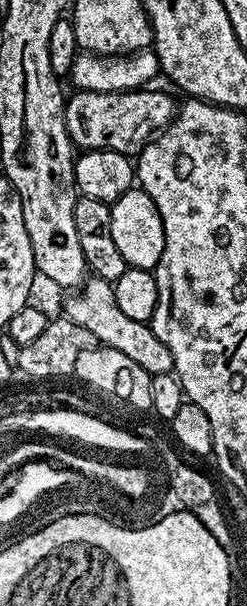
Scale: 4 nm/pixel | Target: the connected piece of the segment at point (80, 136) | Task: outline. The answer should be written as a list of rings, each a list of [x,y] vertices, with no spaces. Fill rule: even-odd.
[[[154,88],[91,92],[77,90],[68,95],[65,104],[67,132],[78,151],[110,150],[136,156],[154,137],[168,128],[175,113],[175,102],[169,94]]]

